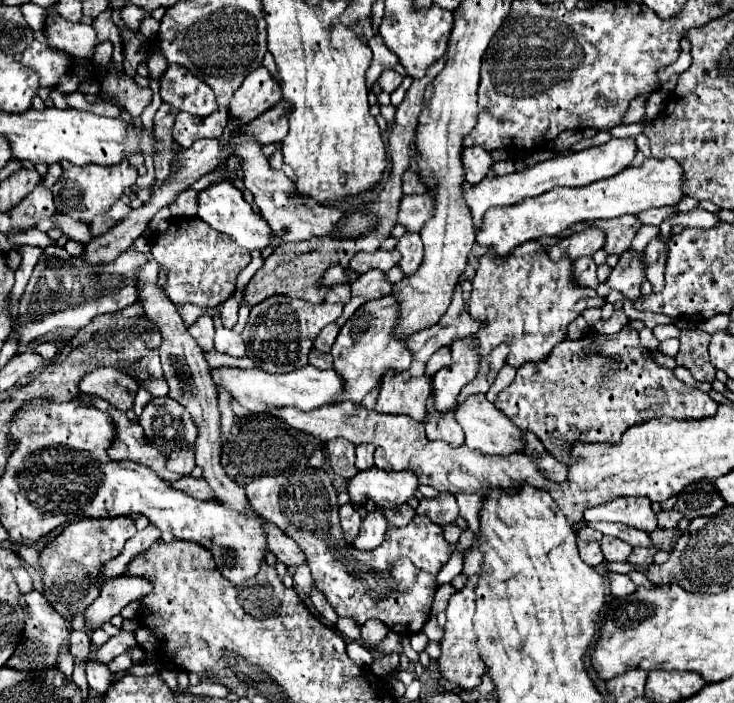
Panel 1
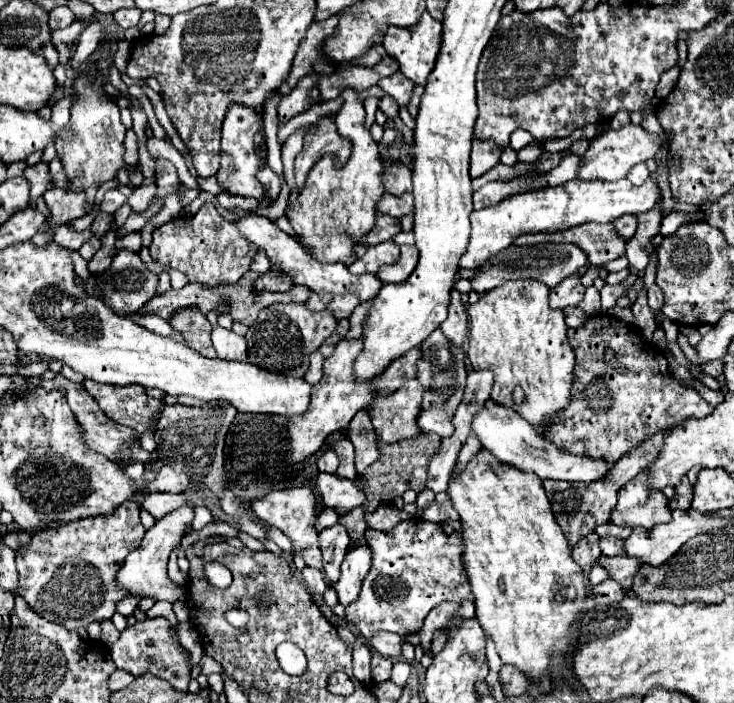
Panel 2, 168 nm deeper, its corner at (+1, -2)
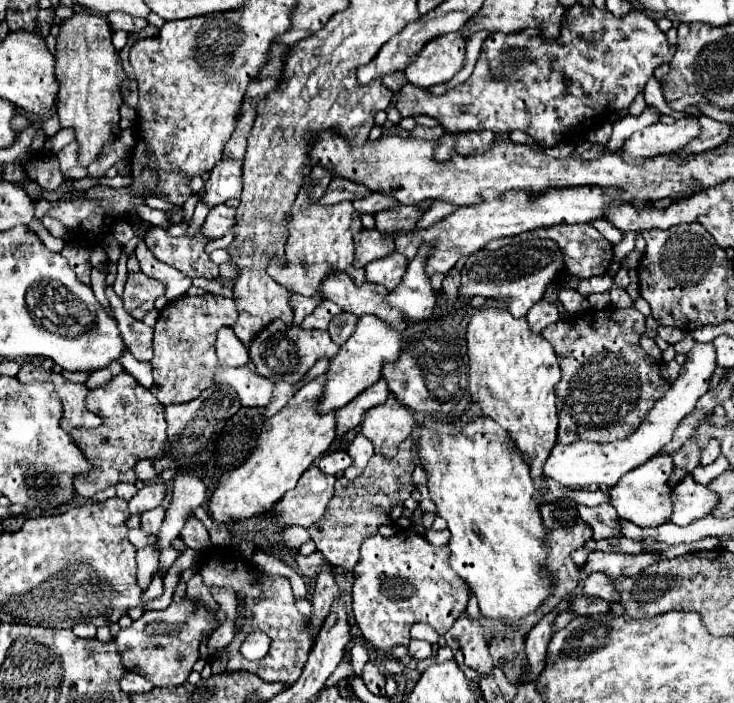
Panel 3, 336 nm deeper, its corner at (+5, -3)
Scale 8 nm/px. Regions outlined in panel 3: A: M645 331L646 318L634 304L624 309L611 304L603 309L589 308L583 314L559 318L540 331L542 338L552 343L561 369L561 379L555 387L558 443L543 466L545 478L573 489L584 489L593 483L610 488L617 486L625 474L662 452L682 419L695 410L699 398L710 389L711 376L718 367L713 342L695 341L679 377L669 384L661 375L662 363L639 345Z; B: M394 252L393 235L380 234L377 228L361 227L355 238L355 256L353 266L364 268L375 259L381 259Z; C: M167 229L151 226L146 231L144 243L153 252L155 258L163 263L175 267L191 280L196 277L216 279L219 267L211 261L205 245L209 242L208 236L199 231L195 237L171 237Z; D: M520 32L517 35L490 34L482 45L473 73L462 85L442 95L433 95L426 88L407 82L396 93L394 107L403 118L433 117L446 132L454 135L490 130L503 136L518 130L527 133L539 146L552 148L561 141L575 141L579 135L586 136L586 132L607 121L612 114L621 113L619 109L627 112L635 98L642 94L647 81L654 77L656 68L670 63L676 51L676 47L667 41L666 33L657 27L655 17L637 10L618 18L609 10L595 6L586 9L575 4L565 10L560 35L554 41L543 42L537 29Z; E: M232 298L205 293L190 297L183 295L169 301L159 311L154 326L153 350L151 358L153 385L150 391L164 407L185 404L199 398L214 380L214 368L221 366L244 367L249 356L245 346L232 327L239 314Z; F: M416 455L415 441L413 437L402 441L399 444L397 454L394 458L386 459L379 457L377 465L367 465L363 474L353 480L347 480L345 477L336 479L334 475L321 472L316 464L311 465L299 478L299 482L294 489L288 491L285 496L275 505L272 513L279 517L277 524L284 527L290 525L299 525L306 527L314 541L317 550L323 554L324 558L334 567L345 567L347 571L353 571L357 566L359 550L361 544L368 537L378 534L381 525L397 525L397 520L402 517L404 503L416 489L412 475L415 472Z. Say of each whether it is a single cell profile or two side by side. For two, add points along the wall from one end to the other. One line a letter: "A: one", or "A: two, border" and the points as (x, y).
A: two, border (670, 384), (629, 436), (608, 442), (558, 442)
B: one
C: one
D: one
E: two, border (231, 328), (224, 326), (215, 335), (213, 345), (218, 365)
F: two, border (336, 479), (327, 509), (317, 520), (306, 527)

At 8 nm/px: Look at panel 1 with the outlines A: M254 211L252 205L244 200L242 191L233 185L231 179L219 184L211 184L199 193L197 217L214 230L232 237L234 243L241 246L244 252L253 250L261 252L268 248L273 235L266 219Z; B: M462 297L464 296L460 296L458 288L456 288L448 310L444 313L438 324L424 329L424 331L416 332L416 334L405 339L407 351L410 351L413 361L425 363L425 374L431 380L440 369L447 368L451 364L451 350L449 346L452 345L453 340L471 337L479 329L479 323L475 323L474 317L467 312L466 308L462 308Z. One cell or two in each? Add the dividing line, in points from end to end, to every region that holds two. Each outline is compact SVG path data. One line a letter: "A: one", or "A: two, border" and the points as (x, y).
A: one
B: two, border (448, 346), (443, 345), (440, 347), (427, 360), (427, 363)

